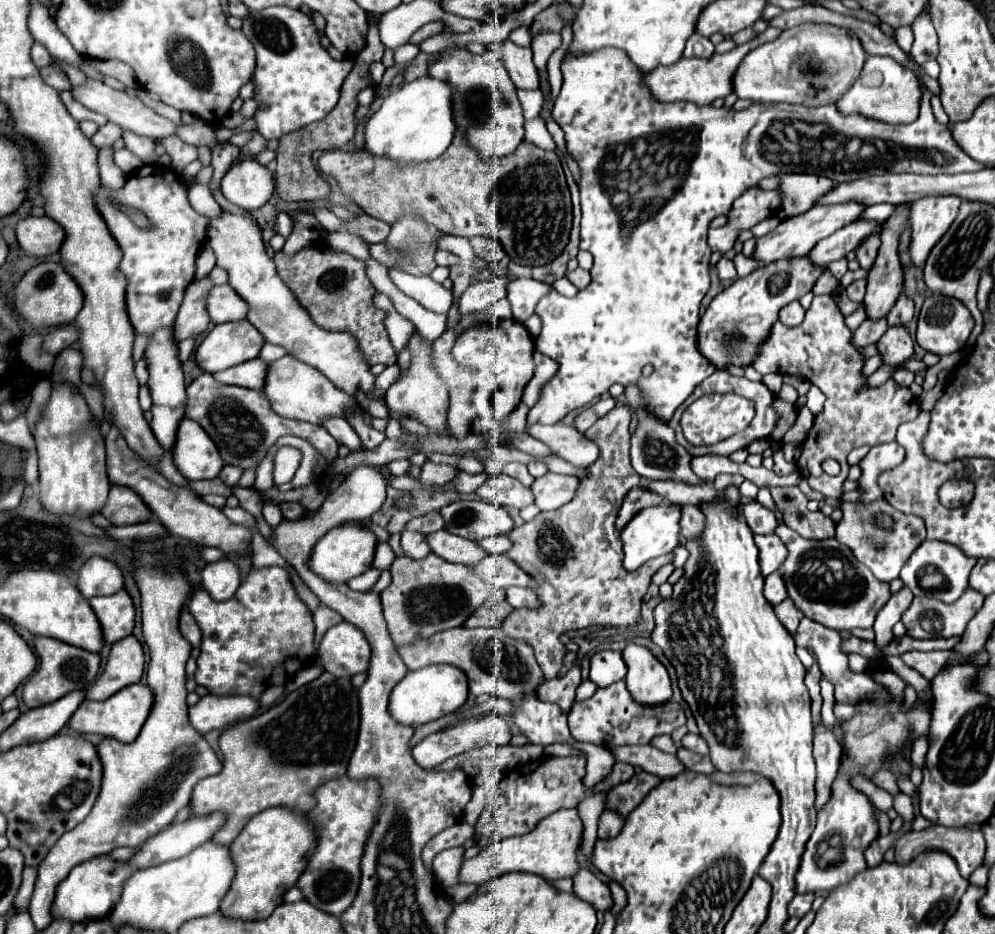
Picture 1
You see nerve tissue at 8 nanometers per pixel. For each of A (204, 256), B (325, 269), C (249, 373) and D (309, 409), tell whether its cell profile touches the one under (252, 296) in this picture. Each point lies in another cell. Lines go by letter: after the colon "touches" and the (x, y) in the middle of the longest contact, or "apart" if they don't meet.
A: touches (213, 252)
B: touches (313, 320)
C: apart
D: touches (321, 373)

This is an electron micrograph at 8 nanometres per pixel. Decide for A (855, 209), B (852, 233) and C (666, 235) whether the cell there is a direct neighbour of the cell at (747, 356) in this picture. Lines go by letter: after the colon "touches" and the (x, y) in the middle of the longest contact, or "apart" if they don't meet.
A: touches (782, 258)
B: touches (814, 264)
C: touches (698, 349)

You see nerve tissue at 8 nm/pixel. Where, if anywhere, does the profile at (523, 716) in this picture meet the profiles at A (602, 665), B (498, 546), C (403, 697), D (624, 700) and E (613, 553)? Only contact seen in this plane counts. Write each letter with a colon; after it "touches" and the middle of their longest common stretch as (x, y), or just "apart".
A: apart
B: apart
C: touches (448, 664)
D: touches (582, 741)
E: touches (529, 645)

